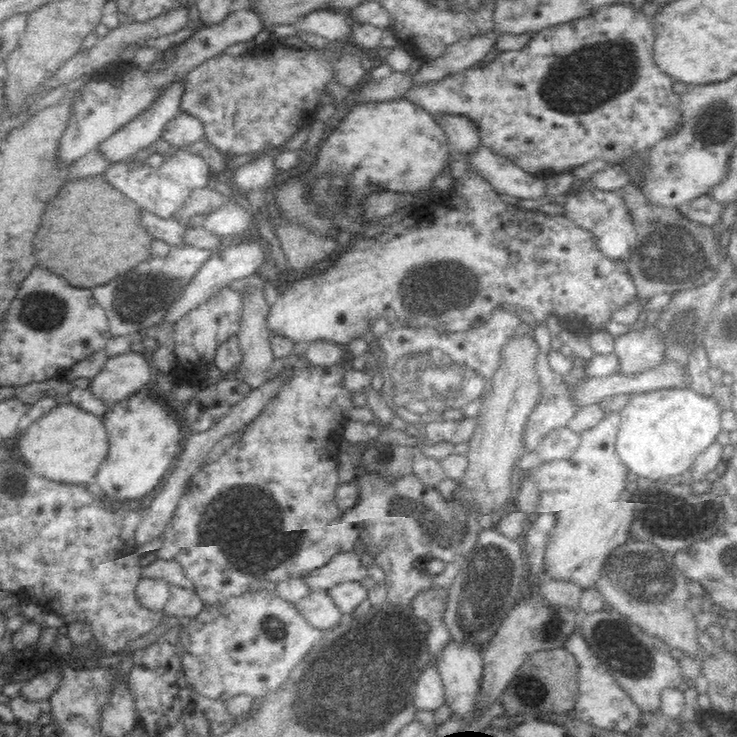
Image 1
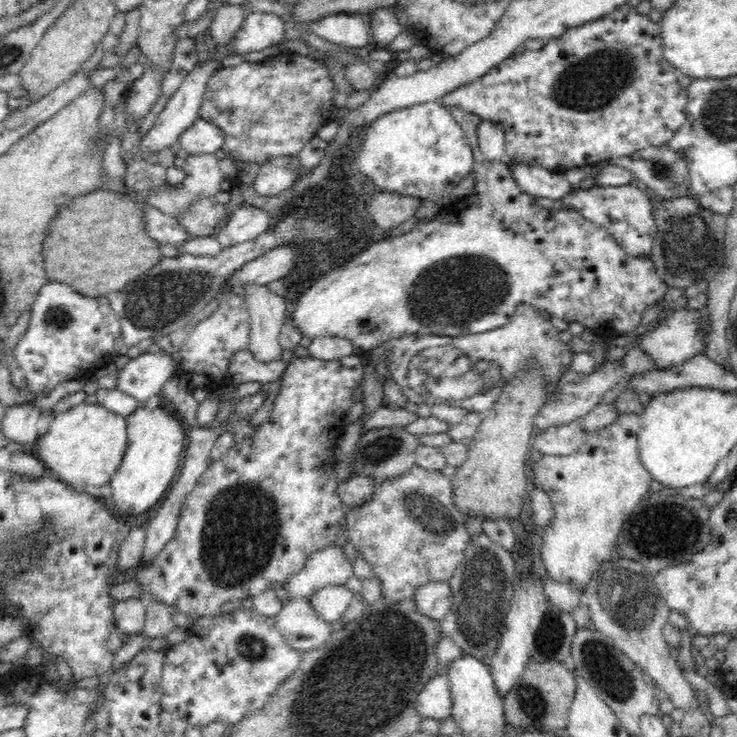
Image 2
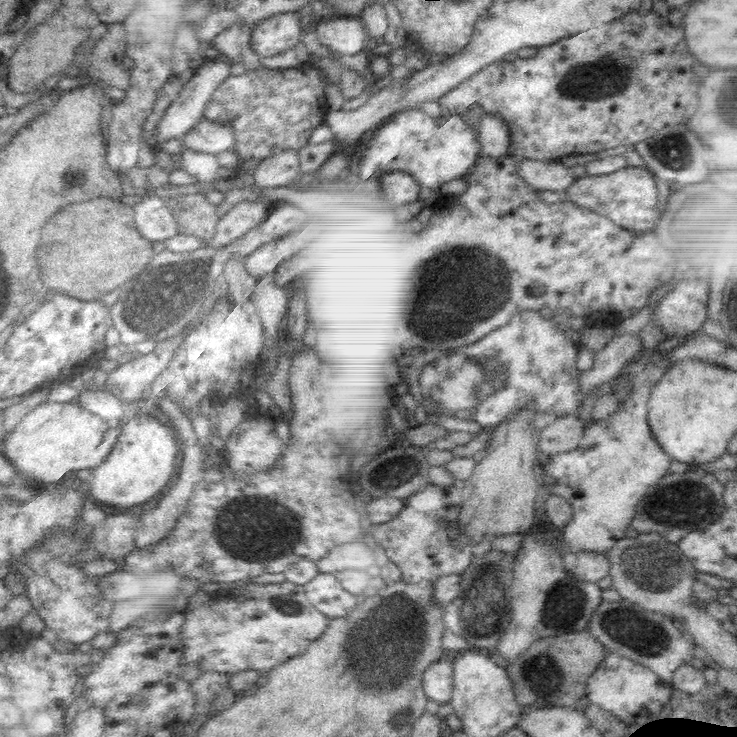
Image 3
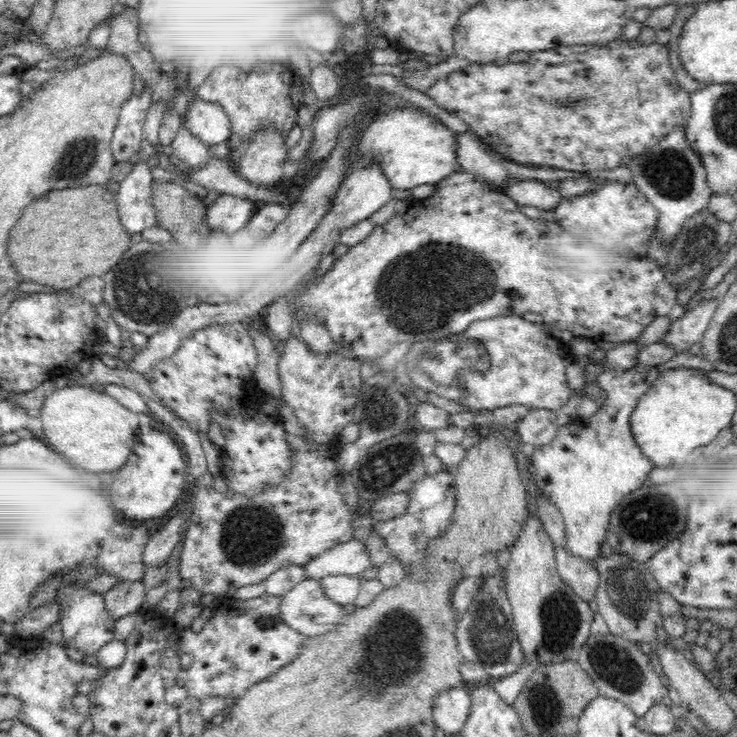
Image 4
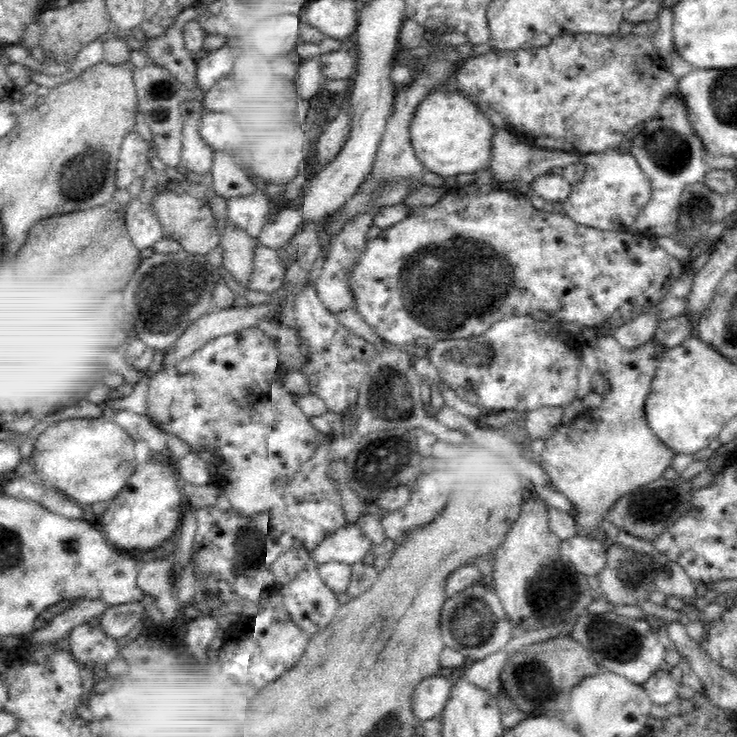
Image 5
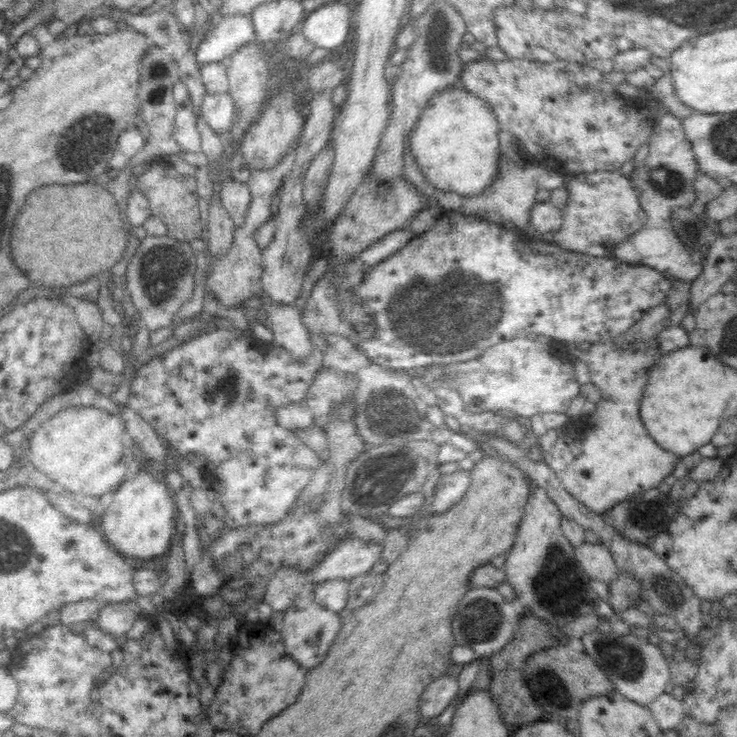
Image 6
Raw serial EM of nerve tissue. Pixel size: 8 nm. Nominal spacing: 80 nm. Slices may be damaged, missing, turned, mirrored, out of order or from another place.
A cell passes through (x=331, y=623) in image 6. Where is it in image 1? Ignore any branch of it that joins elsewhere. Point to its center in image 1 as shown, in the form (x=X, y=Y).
(x=317, y=607)

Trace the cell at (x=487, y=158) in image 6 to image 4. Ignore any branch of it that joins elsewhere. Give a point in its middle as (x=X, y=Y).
(x=414, y=150)

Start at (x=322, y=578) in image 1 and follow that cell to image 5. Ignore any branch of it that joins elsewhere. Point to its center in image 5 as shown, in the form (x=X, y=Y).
(x=348, y=544)

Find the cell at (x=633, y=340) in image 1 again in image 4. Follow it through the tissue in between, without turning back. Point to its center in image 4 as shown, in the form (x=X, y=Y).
(x=685, y=332)

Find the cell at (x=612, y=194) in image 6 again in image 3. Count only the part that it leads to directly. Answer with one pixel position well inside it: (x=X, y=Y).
(x=626, y=194)

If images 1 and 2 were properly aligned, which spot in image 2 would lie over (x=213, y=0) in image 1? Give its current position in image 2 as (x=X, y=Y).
(x=225, y=7)

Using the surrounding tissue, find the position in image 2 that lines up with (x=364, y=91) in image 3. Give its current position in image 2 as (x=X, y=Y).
(x=368, y=86)

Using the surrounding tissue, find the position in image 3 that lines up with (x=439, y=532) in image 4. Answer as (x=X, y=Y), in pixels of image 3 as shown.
(x=438, y=535)

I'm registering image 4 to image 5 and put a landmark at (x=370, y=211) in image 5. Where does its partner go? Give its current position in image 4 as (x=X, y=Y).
(x=345, y=232)

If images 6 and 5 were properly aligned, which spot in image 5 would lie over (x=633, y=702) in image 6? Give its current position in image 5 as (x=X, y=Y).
(x=627, y=681)

